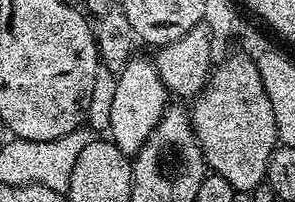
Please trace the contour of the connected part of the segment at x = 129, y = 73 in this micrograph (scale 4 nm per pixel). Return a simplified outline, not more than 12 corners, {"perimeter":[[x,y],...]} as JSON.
{"perimeter":[[149,57],[117,71],[109,141],[133,156],[168,105]]}

